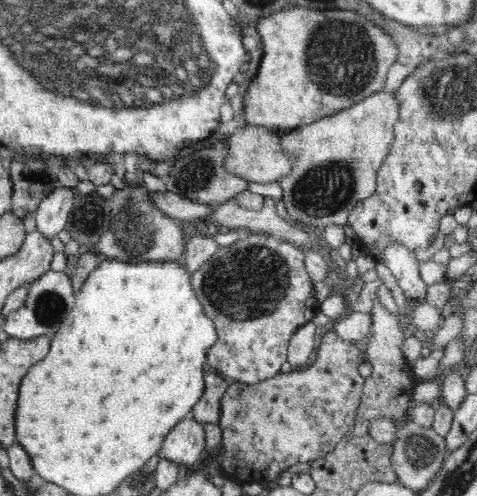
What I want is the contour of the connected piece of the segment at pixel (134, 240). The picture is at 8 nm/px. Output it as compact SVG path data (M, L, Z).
M136 181L125 183L124 189L118 189L111 200L100 197L95 191L86 193L86 195L76 192L74 206L70 209L68 221L65 225L71 239L80 243L83 250L94 249L99 254L100 251L106 251L106 255L110 255L109 259L112 260L128 259L125 262L176 261L180 255L184 255L184 245L186 245L182 222L179 219L172 219L166 215L166 212L158 210L153 205L151 193L148 192L144 183L138 184Z

